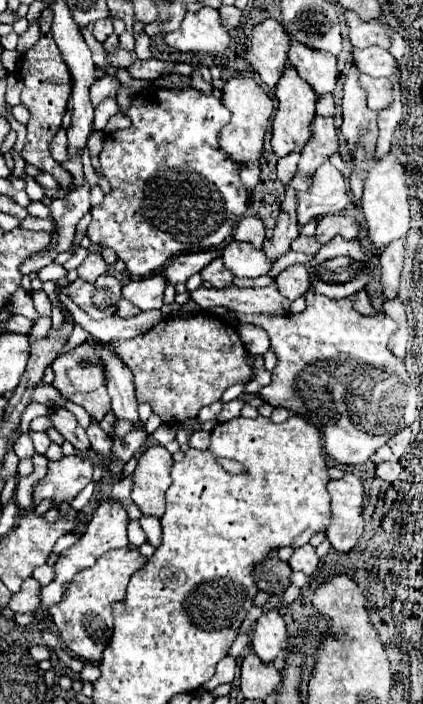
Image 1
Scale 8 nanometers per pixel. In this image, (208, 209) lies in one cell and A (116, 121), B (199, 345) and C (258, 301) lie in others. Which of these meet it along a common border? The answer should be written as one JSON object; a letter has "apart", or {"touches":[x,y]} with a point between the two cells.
{"A":{"touches":[122,129]},"B":"apart","C":"apart"}

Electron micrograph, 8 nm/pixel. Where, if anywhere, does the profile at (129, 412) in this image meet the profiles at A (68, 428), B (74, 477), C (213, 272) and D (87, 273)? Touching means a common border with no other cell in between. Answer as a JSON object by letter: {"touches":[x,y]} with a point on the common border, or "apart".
{"A":"apart","B":"apart","C":"apart","D":"apart"}

